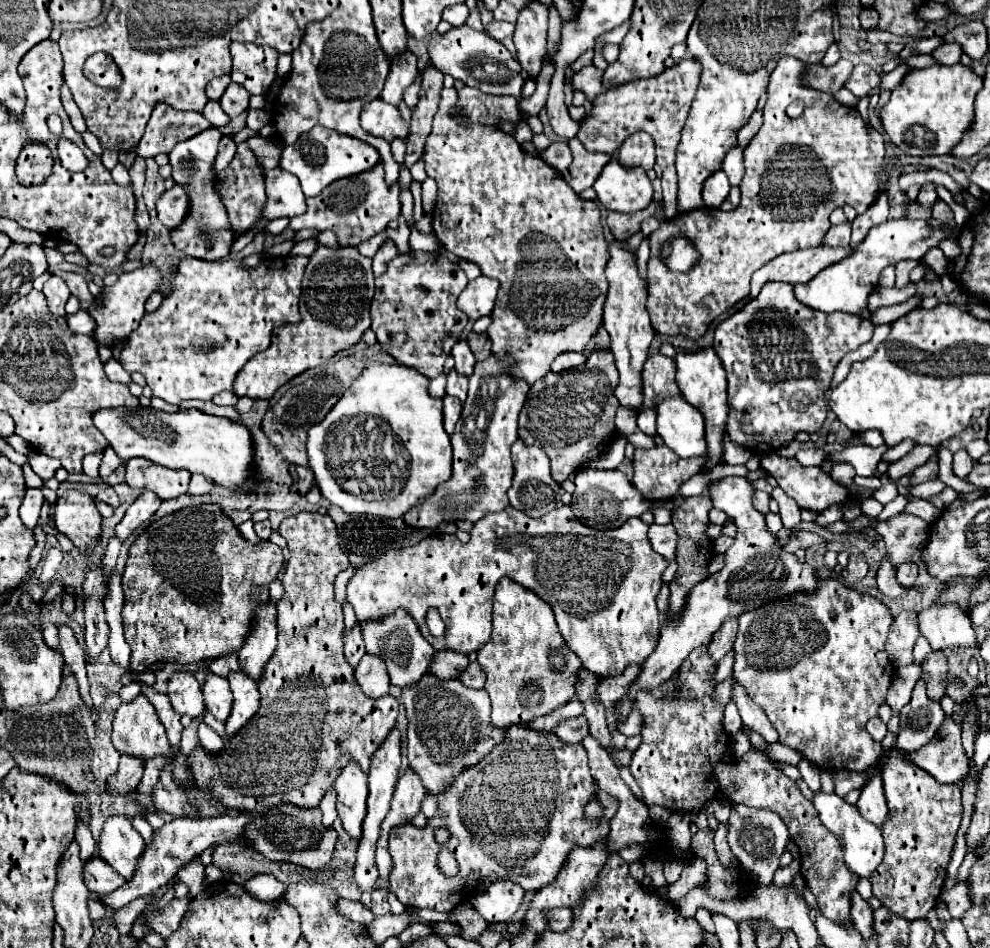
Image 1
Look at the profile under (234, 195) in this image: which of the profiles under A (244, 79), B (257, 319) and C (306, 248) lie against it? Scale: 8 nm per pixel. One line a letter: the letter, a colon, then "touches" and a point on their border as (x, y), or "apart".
A: apart
B: apart
C: apart

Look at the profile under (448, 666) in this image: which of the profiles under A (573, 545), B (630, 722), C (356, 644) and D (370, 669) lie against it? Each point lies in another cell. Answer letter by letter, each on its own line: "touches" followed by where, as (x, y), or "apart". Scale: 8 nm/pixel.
A: touches (452, 650)
B: apart
C: apart
D: apart

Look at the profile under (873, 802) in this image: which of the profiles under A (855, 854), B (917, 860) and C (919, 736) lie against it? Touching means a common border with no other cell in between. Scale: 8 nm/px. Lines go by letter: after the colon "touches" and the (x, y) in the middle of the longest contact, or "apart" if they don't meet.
A: touches (865, 818)
B: touches (885, 801)
C: apart

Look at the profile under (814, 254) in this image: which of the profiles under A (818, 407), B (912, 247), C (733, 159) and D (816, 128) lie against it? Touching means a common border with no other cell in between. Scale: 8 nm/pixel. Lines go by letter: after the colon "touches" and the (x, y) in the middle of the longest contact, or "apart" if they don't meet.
A: touches (769, 282)
B: touches (824, 269)
C: apart
D: touches (775, 258)

